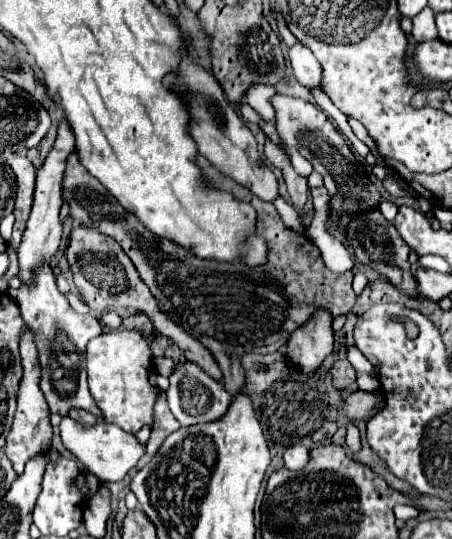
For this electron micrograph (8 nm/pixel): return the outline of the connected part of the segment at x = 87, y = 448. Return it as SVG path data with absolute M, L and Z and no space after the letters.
M69 415L61 419L59 423L61 429L61 441L65 449L69 449L89 473L93 473L99 481L121 481L131 467L139 463L139 459L145 455L145 445L141 445L135 435L121 431L117 425L99 421L91 427L81 427L79 421L71 419Z

